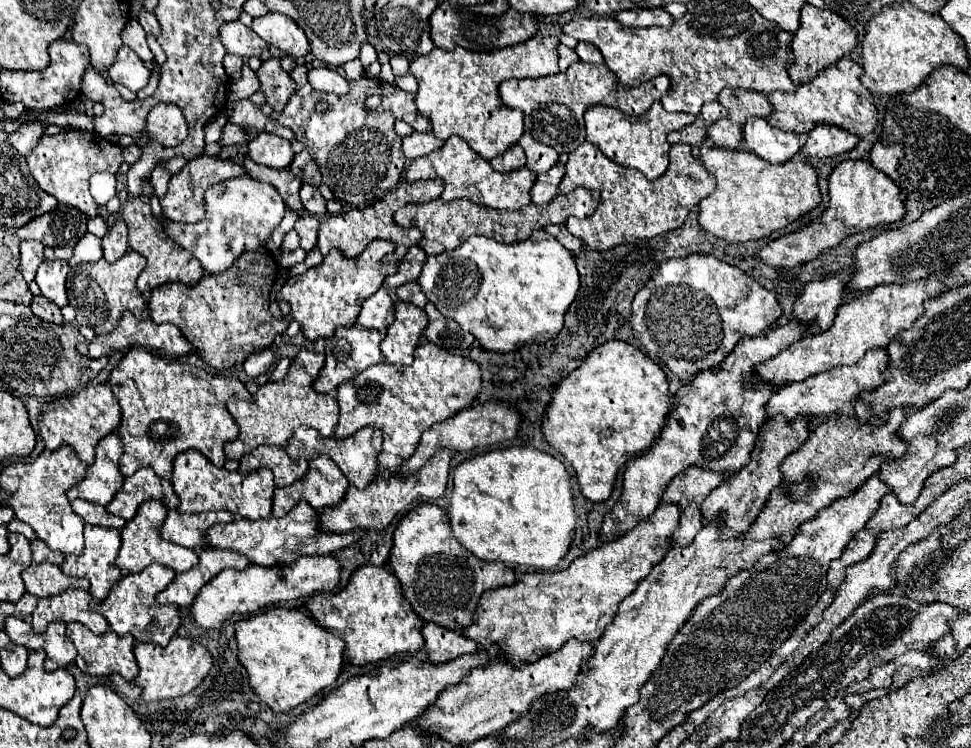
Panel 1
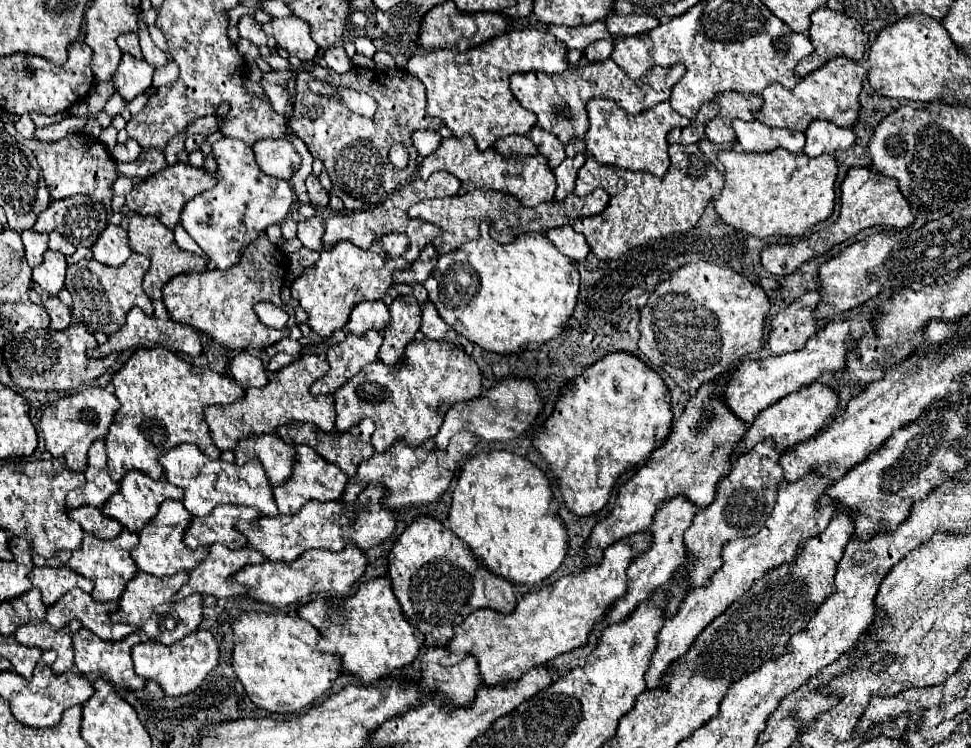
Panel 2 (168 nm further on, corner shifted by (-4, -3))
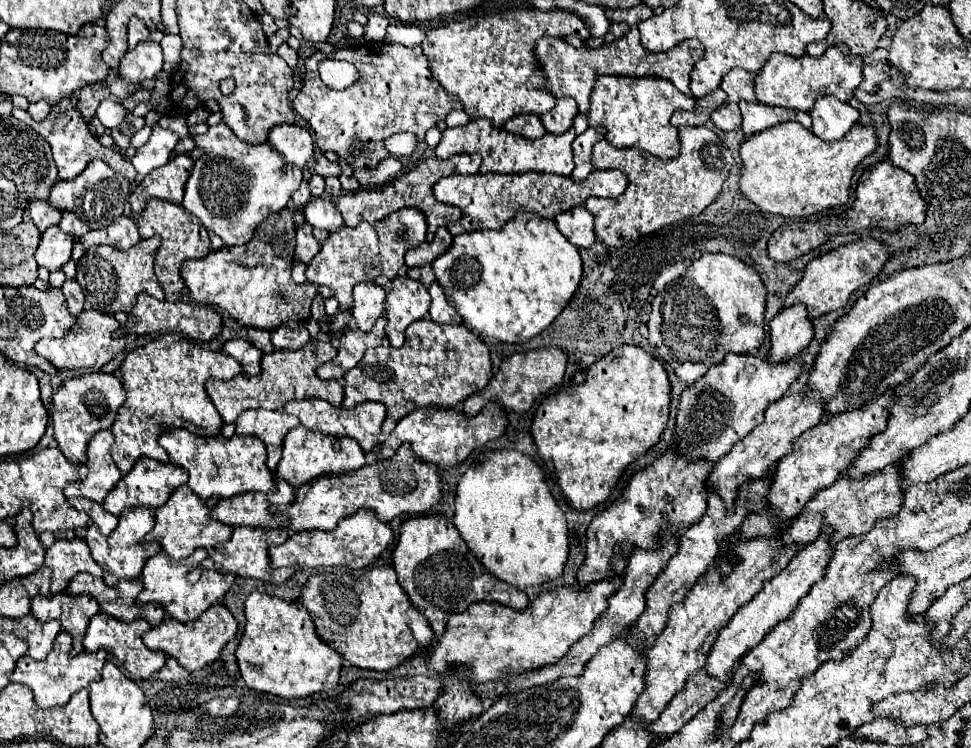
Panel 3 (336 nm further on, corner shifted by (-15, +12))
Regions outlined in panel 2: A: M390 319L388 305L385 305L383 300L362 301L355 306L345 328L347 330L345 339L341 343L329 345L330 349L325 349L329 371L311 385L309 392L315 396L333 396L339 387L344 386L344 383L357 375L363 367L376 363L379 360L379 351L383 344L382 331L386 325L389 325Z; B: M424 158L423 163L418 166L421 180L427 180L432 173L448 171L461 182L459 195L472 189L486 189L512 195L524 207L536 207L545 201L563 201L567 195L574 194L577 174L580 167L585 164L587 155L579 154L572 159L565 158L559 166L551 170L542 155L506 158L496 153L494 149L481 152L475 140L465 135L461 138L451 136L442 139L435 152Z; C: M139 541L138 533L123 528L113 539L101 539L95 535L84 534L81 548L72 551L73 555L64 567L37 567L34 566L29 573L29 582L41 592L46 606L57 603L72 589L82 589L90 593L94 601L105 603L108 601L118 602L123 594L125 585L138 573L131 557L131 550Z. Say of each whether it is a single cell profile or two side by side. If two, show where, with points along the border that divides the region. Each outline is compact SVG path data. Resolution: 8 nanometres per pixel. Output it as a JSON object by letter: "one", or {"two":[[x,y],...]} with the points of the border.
{"A":{"two":[[347,331],[350,330],[354,334],[362,334],[366,330],[375,329],[381,332]]},"B":{"two":[[553,170],[552,175],[556,184],[553,199]]},"C":{"two":[[66,565],[92,582],[93,588],[90,594]]}}

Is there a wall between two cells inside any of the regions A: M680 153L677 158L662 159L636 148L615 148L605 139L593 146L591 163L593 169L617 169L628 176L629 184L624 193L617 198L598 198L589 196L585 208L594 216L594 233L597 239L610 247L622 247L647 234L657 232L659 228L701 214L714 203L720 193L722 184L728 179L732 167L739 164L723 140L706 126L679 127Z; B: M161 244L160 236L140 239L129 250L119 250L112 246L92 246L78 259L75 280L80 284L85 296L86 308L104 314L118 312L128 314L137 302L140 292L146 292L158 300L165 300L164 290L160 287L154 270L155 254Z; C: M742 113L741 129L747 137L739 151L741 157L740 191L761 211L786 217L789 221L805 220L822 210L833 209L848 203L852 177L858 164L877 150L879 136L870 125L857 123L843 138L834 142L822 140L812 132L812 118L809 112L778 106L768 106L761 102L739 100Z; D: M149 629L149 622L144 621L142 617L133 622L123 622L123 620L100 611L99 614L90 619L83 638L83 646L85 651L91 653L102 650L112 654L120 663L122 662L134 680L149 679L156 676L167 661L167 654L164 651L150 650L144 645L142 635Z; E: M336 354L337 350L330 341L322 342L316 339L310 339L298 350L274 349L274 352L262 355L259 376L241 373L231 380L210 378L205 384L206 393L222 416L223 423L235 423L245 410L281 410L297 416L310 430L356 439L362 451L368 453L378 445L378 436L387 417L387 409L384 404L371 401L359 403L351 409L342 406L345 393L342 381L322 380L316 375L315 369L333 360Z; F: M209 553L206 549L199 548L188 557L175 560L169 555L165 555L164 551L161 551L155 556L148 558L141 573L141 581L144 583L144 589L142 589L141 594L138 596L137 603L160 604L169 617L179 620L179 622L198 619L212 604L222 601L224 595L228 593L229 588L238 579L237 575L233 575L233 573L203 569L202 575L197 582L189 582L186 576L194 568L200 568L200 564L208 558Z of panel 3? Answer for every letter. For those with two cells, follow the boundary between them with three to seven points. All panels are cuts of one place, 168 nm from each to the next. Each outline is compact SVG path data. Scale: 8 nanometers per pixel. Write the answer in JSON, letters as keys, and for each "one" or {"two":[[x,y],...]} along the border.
{"A":"one","B":"one","C":{"two":[[810,129],[801,123],[788,120],[747,137]]},"D":"one","E":{"two":[[341,406],[333,405],[317,397],[310,397],[290,399],[282,407],[283,410]]},"F":"one"}

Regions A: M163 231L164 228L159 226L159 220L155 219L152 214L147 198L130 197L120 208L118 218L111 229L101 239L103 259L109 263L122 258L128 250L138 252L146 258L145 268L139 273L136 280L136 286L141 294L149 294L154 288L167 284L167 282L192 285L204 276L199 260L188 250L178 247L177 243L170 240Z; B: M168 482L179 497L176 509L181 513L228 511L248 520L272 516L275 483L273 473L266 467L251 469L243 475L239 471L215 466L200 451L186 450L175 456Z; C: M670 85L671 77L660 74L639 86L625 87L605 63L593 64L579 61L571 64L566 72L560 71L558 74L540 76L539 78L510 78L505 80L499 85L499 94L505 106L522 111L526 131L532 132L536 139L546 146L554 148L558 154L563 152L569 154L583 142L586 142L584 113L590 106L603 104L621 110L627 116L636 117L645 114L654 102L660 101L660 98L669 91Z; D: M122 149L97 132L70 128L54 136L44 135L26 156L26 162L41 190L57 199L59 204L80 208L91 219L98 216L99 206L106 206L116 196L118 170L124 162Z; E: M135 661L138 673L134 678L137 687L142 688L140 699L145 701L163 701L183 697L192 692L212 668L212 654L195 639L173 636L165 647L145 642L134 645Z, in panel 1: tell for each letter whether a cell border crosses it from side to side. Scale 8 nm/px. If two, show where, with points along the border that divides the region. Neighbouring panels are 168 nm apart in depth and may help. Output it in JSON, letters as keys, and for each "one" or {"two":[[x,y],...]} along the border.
{"A":{"two":[[118,218],[126,224],[127,246],[129,249]]},"B":"one","C":"one","D":{"two":[[117,174],[115,172],[99,171],[89,180],[89,193],[98,206]]},"E":"one"}

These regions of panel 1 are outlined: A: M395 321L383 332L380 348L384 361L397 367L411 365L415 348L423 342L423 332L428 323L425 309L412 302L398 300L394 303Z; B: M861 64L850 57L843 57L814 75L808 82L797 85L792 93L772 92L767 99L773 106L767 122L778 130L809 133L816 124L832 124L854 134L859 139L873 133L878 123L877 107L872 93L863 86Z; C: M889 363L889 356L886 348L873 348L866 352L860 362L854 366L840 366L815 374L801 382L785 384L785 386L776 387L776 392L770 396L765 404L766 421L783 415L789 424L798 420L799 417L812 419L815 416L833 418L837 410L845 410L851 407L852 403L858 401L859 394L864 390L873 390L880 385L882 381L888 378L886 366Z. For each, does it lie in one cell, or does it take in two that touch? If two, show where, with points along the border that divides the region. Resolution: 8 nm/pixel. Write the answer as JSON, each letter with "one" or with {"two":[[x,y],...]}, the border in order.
{"A":"one","B":"one","C":"one"}

